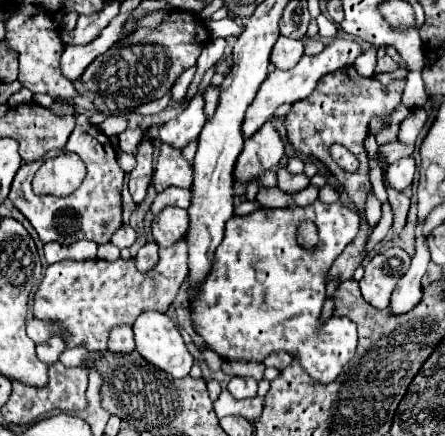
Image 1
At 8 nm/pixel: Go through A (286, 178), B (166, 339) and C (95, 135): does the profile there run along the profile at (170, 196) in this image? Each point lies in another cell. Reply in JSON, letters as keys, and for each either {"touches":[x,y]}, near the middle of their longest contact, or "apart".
{"A":"apart","B":"apart","C":"apart"}

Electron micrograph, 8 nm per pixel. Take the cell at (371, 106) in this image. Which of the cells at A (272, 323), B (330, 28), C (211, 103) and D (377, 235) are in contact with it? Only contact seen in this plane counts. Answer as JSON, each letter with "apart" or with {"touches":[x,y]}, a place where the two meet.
{"A":{"touches":[347,244]},"B":"apart","C":"apart","D":{"touches":[367,241]}}

